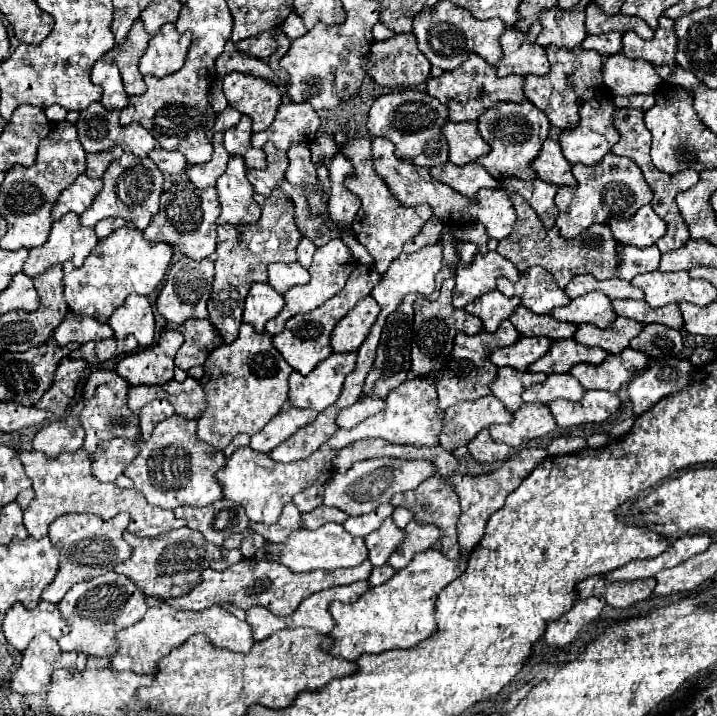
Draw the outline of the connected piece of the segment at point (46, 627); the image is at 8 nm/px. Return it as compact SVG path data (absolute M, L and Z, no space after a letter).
M40 601L34 609L26 609L16 603L4 617L4 635L18 651L24 651L32 637L40 631L48 631L54 639L70 631L70 625L62 619L54 603Z

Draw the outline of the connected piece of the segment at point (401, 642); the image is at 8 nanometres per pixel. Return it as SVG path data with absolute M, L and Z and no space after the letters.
M430 549L418 553L408 567L398 571L390 581L372 587L356 603L344 605L334 601L330 607L336 627L329 635L336 639L334 655L346 661L356 661L364 653L382 653L388 649L408 649L428 639L438 631L434 621L434 607L438 593L458 579L468 567L468 557L448 559L442 551Z

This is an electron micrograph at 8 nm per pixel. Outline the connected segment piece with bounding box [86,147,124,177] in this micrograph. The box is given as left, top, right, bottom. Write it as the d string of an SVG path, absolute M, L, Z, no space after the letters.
M112 147L112 149L100 151L100 153L86 153L86 163L88 163L86 175L88 175L88 177L102 177L104 171L106 171L106 167L108 167L114 159L118 159L122 153L124 153L124 151L122 151L120 147Z

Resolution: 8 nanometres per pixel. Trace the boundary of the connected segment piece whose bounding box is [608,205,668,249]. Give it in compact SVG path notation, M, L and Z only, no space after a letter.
M646 205L642 207L632 219L628 221L610 221L608 223L614 237L618 239L618 243L624 243L624 245L634 245L634 247L650 247L654 245L664 233L666 233L666 221L660 219L652 205Z

